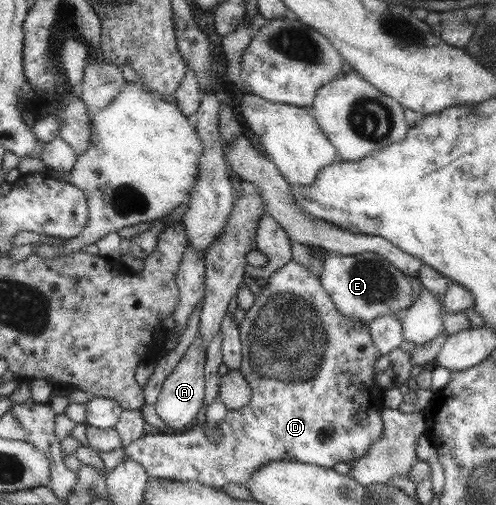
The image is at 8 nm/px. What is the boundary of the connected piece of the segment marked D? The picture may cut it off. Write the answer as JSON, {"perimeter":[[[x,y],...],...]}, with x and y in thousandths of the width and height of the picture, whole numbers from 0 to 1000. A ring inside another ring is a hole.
{"perimeter":[[[585,515],[581,525],[573,525],[573,531],[565,529],[546,550],[538,552],[538,562],[528,570],[526,580],[518,578],[512,604],[498,612],[496,628],[480,640],[490,681],[490,719],[482,733],[506,762],[506,792],[488,810],[462,814],[456,830],[435,842],[423,844],[413,838],[409,844],[393,844],[365,859],[319,859],[302,851],[284,871],[248,885],[256,911],[280,913],[296,929],[302,949],[401,952],[407,960],[435,964],[435,968],[448,968],[460,956],[464,960],[496,960],[506,941],[528,921],[544,917],[546,911],[599,913],[665,929],[673,917],[685,917],[685,913],[702,917],[706,909],[722,909],[732,903],[756,869],[770,863],[772,838],[766,838],[770,770],[758,758],[752,737],[754,719],[764,711],[766,699],[756,691],[744,650],[732,636],[685,620],[665,584],[643,560],[643,552],[633,549],[617,529],[597,519],[597,515]],[[425,846],[438,846],[446,853],[440,877],[427,877],[419,865]]]}

